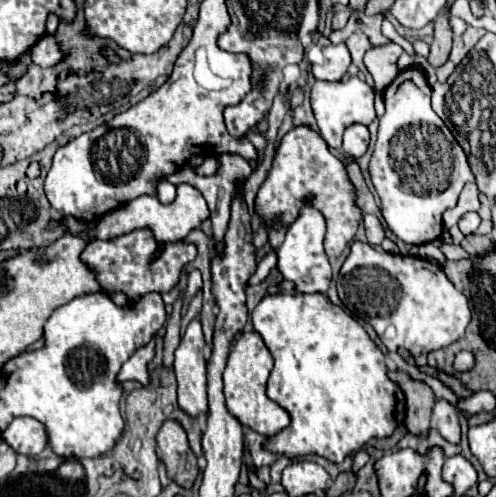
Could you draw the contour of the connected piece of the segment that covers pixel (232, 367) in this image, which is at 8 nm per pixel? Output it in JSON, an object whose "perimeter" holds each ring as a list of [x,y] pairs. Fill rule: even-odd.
{"perimeter":[[[248,332],[236,340],[224,370],[224,396],[230,414],[234,414],[244,426],[250,426],[254,432],[266,438],[278,434],[290,424],[290,414],[266,396],[266,380],[270,376],[272,366],[274,360],[262,336],[258,332]]]}

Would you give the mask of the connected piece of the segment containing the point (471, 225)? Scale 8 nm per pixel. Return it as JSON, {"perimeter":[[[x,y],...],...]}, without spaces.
{"perimeter":[[[466,212],[466,214],[462,214],[460,220],[458,220],[458,228],[460,228],[460,232],[462,232],[464,236],[476,232],[478,224],[480,224],[480,216],[478,216],[476,212]]]}

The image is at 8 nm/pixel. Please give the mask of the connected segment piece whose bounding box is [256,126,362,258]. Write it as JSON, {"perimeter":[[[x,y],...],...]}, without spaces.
{"perimeter":[[[298,126],[298,128],[292,128],[282,138],[282,144],[272,160],[272,170],[266,182],[258,190],[256,210],[266,220],[270,220],[272,216],[278,216],[282,224],[290,226],[292,220],[298,216],[300,206],[306,202],[306,194],[316,196],[310,202],[326,218],[326,226],[328,226],[326,240],[324,240],[326,256],[338,258],[354,238],[362,214],[354,204],[354,188],[348,180],[348,172],[344,164],[328,152],[328,144],[320,134],[310,130],[308,126]]]}

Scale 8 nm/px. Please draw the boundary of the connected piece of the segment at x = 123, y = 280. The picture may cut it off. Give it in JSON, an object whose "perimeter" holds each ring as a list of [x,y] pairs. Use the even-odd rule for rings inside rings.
{"perimeter":[[[134,230],[126,236],[102,242],[94,240],[86,246],[82,252],[82,260],[96,270],[98,282],[102,288],[112,294],[112,292],[124,292],[130,300],[138,300],[140,296],[148,292],[168,292],[176,286],[180,270],[184,264],[196,258],[196,246],[186,244],[186,242],[176,242],[176,244],[164,244],[164,252],[158,260],[152,260],[152,254],[156,252],[158,242],[152,238],[150,230]]]}

